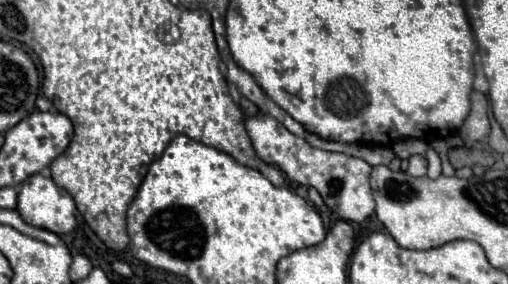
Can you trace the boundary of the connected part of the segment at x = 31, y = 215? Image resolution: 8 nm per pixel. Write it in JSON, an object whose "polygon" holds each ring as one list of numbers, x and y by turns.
{"polygon":[[32,174,22,182,16,210,28,224,54,234,72,232,76,226,76,204,72,196,42,174]]}

